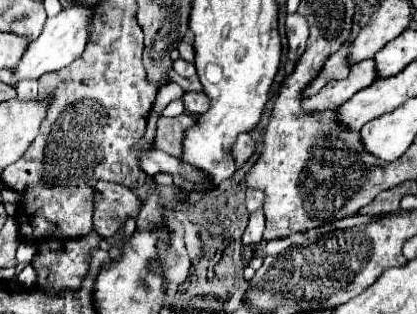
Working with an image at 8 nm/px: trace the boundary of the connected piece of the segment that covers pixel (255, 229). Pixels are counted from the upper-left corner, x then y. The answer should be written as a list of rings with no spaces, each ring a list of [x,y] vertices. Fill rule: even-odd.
[[[254,212],[254,214],[250,214],[250,222],[248,222],[248,228],[242,236],[242,244],[244,246],[258,244],[258,242],[262,242],[262,238],[264,238],[264,214]]]

